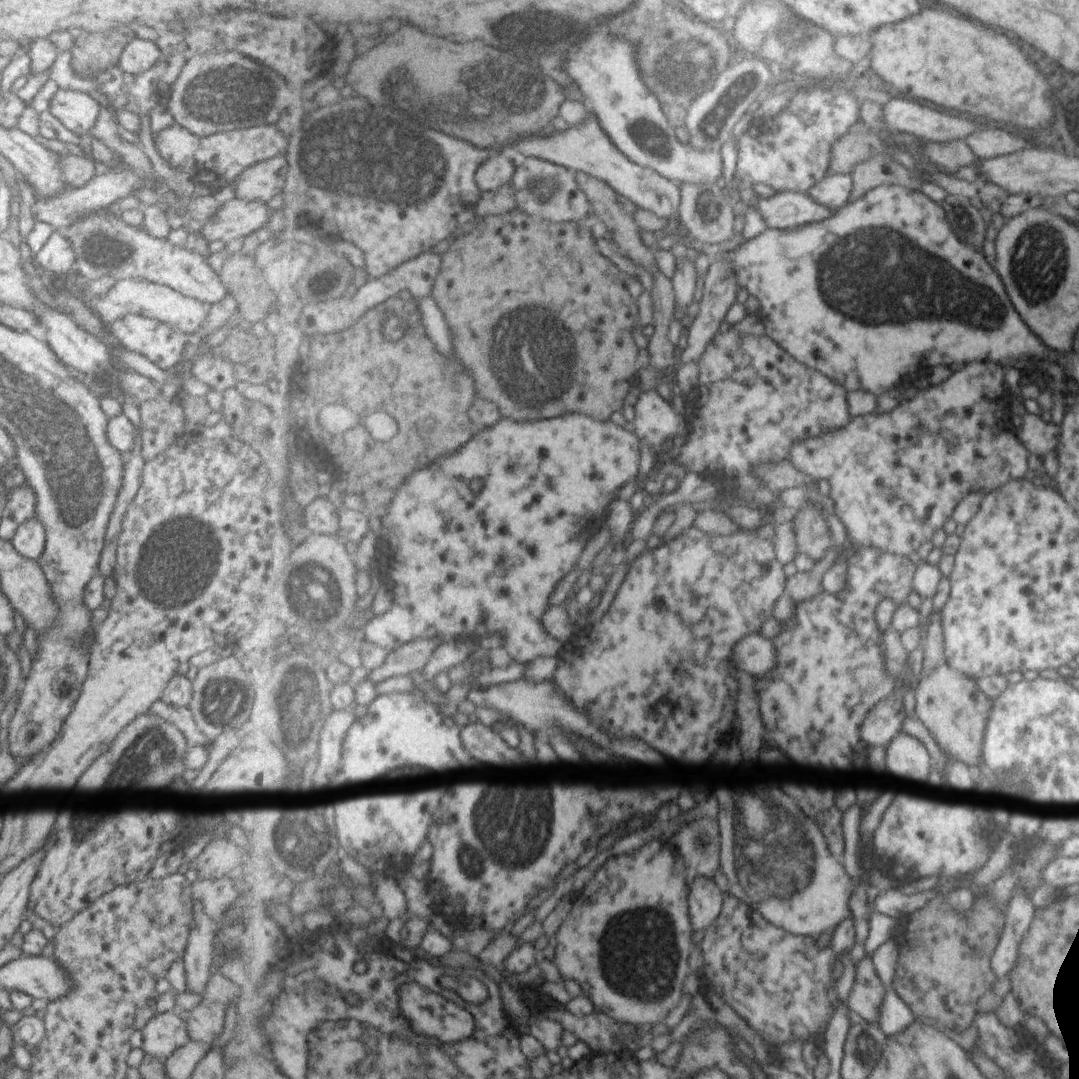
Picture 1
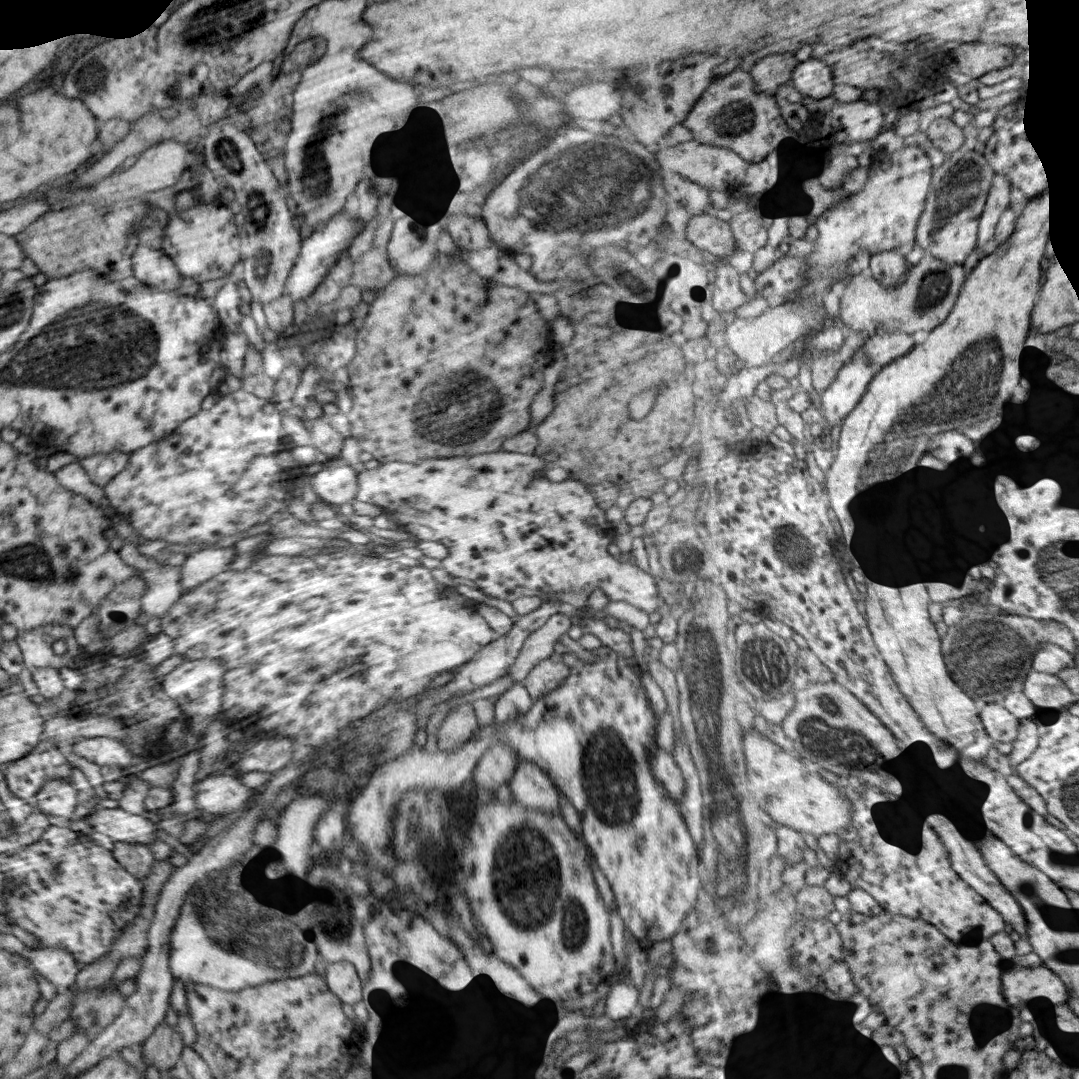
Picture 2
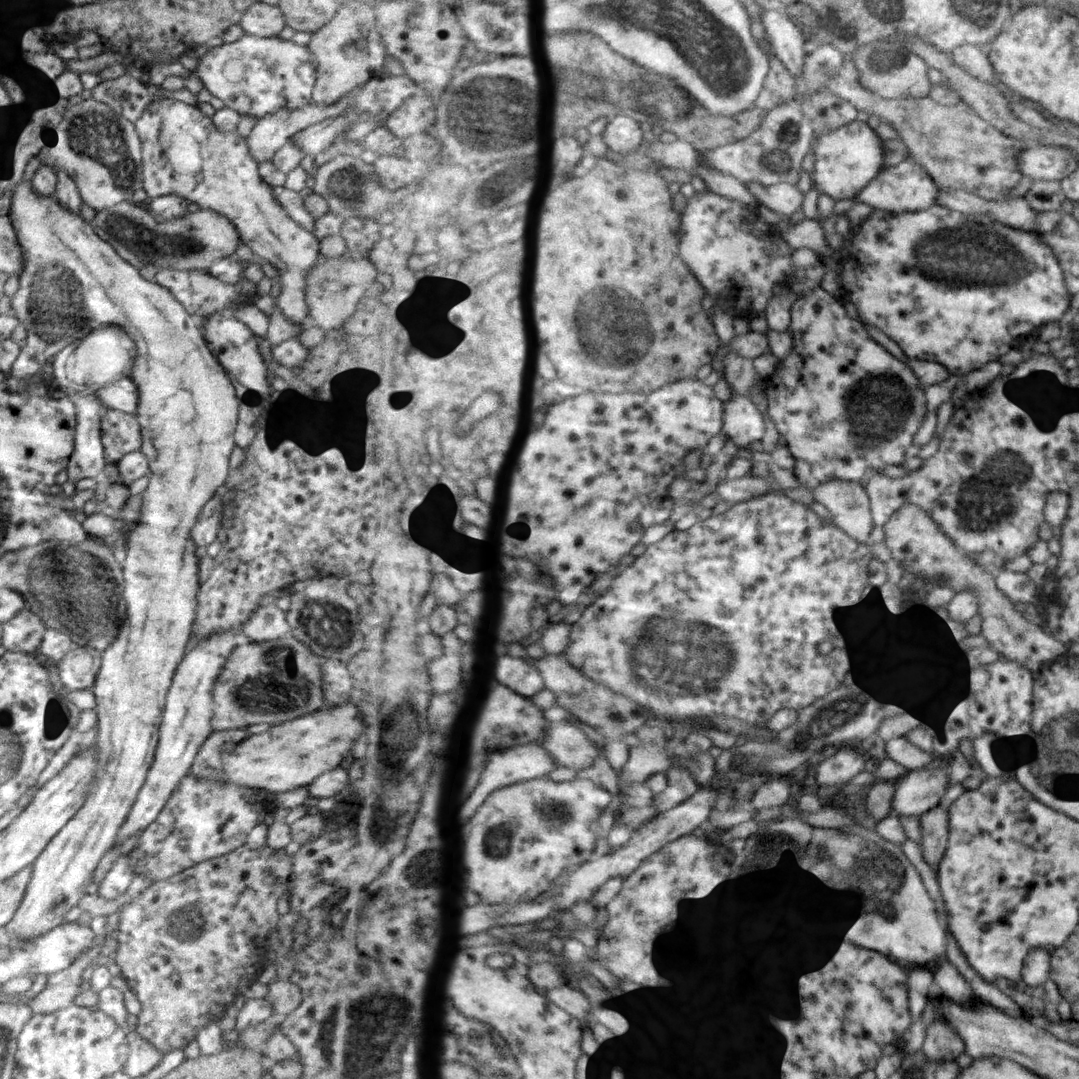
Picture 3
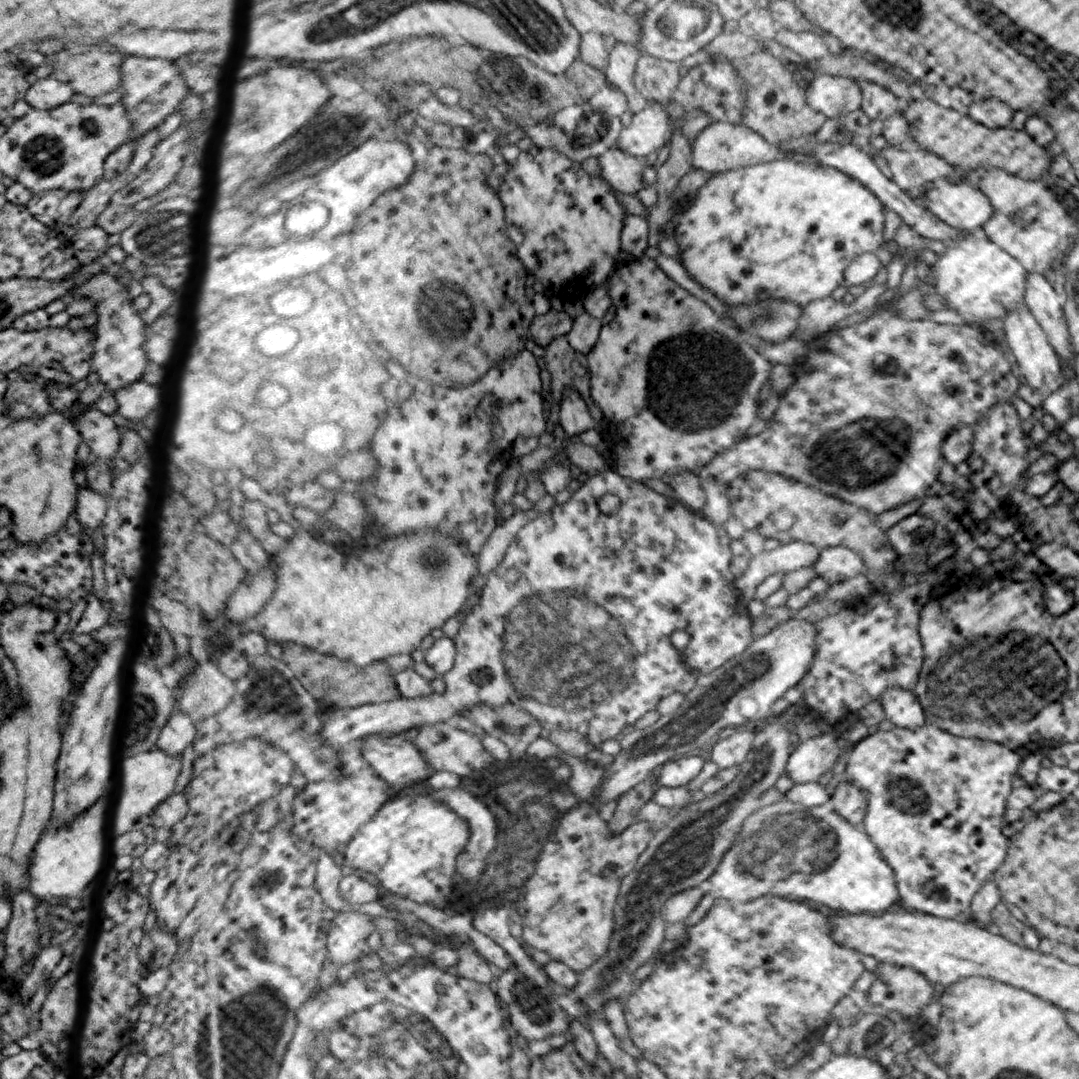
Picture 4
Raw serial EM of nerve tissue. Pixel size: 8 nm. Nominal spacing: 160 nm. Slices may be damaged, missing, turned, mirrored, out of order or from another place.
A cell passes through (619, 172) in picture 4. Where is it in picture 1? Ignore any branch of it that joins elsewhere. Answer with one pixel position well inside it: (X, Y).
(587, 148)

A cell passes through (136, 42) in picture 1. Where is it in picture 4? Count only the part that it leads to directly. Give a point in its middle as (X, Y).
(45, 94)

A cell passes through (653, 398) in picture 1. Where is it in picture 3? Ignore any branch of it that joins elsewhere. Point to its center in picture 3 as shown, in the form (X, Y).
(743, 422)

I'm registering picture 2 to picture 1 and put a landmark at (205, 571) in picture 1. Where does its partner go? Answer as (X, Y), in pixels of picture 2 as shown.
(771, 553)

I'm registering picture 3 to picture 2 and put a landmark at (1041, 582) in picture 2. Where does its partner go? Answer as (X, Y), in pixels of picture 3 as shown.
(1, 506)

